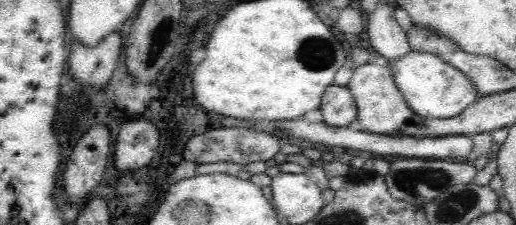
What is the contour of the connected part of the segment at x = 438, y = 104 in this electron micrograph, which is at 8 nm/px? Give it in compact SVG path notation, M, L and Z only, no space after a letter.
M409 50L403 58L393 60L390 69L407 106L419 116L451 119L462 114L477 100L476 86L469 77L432 52Z

